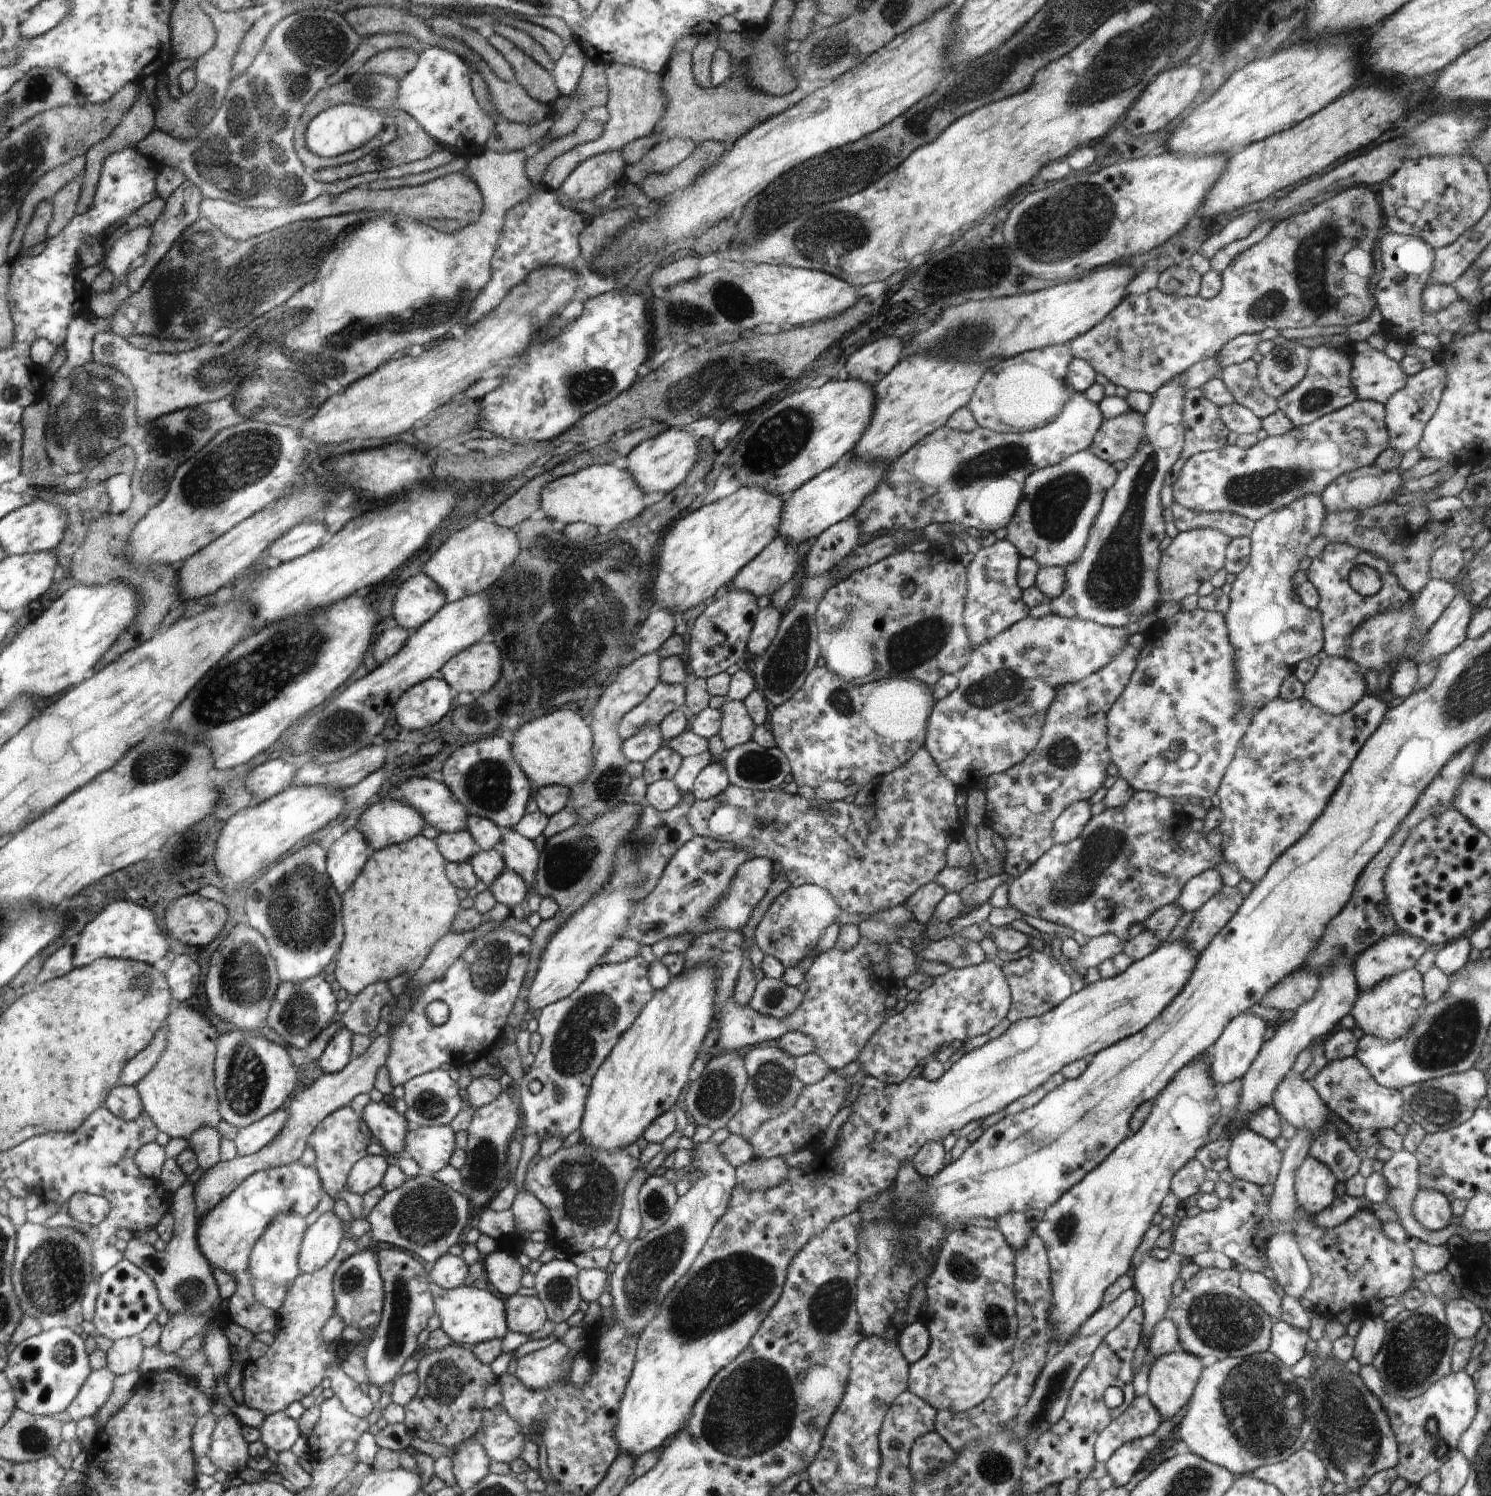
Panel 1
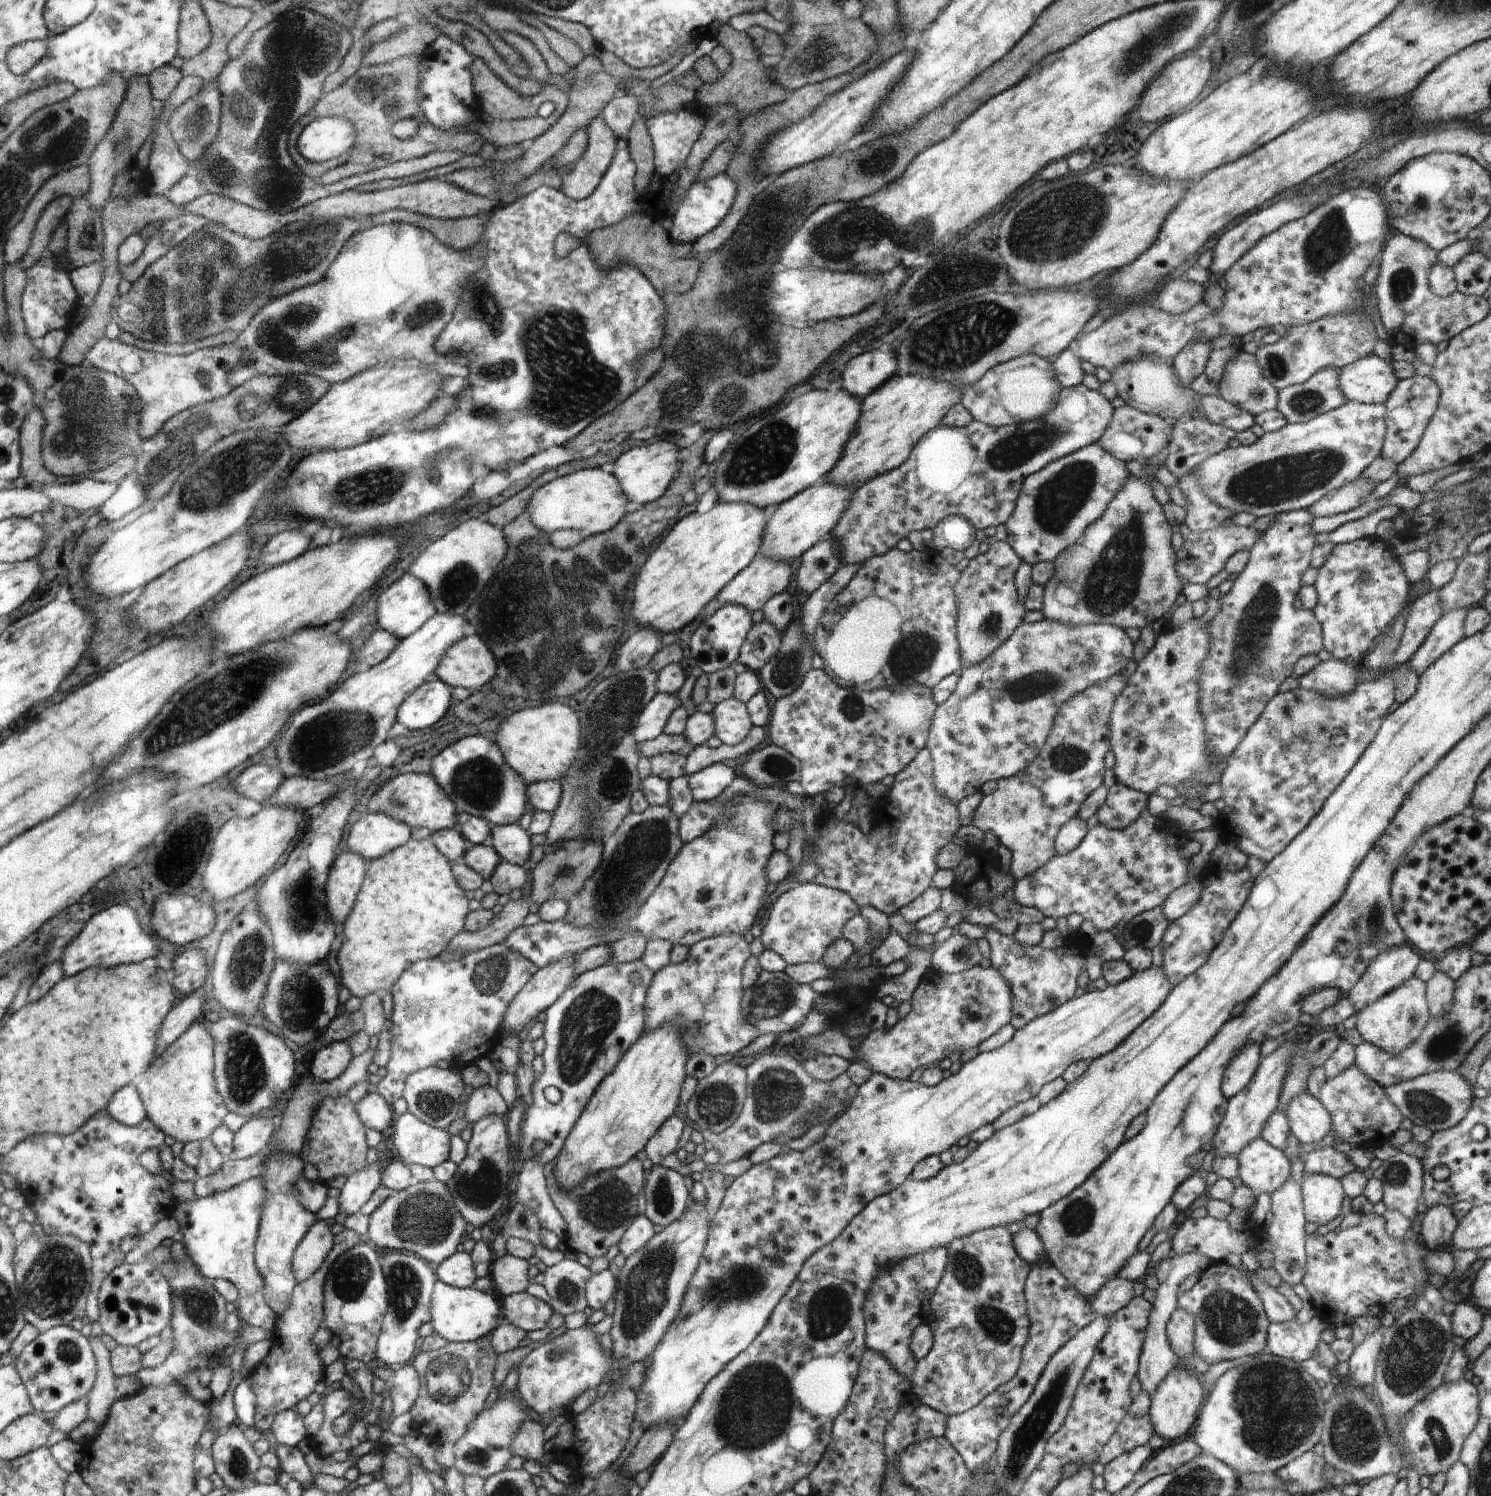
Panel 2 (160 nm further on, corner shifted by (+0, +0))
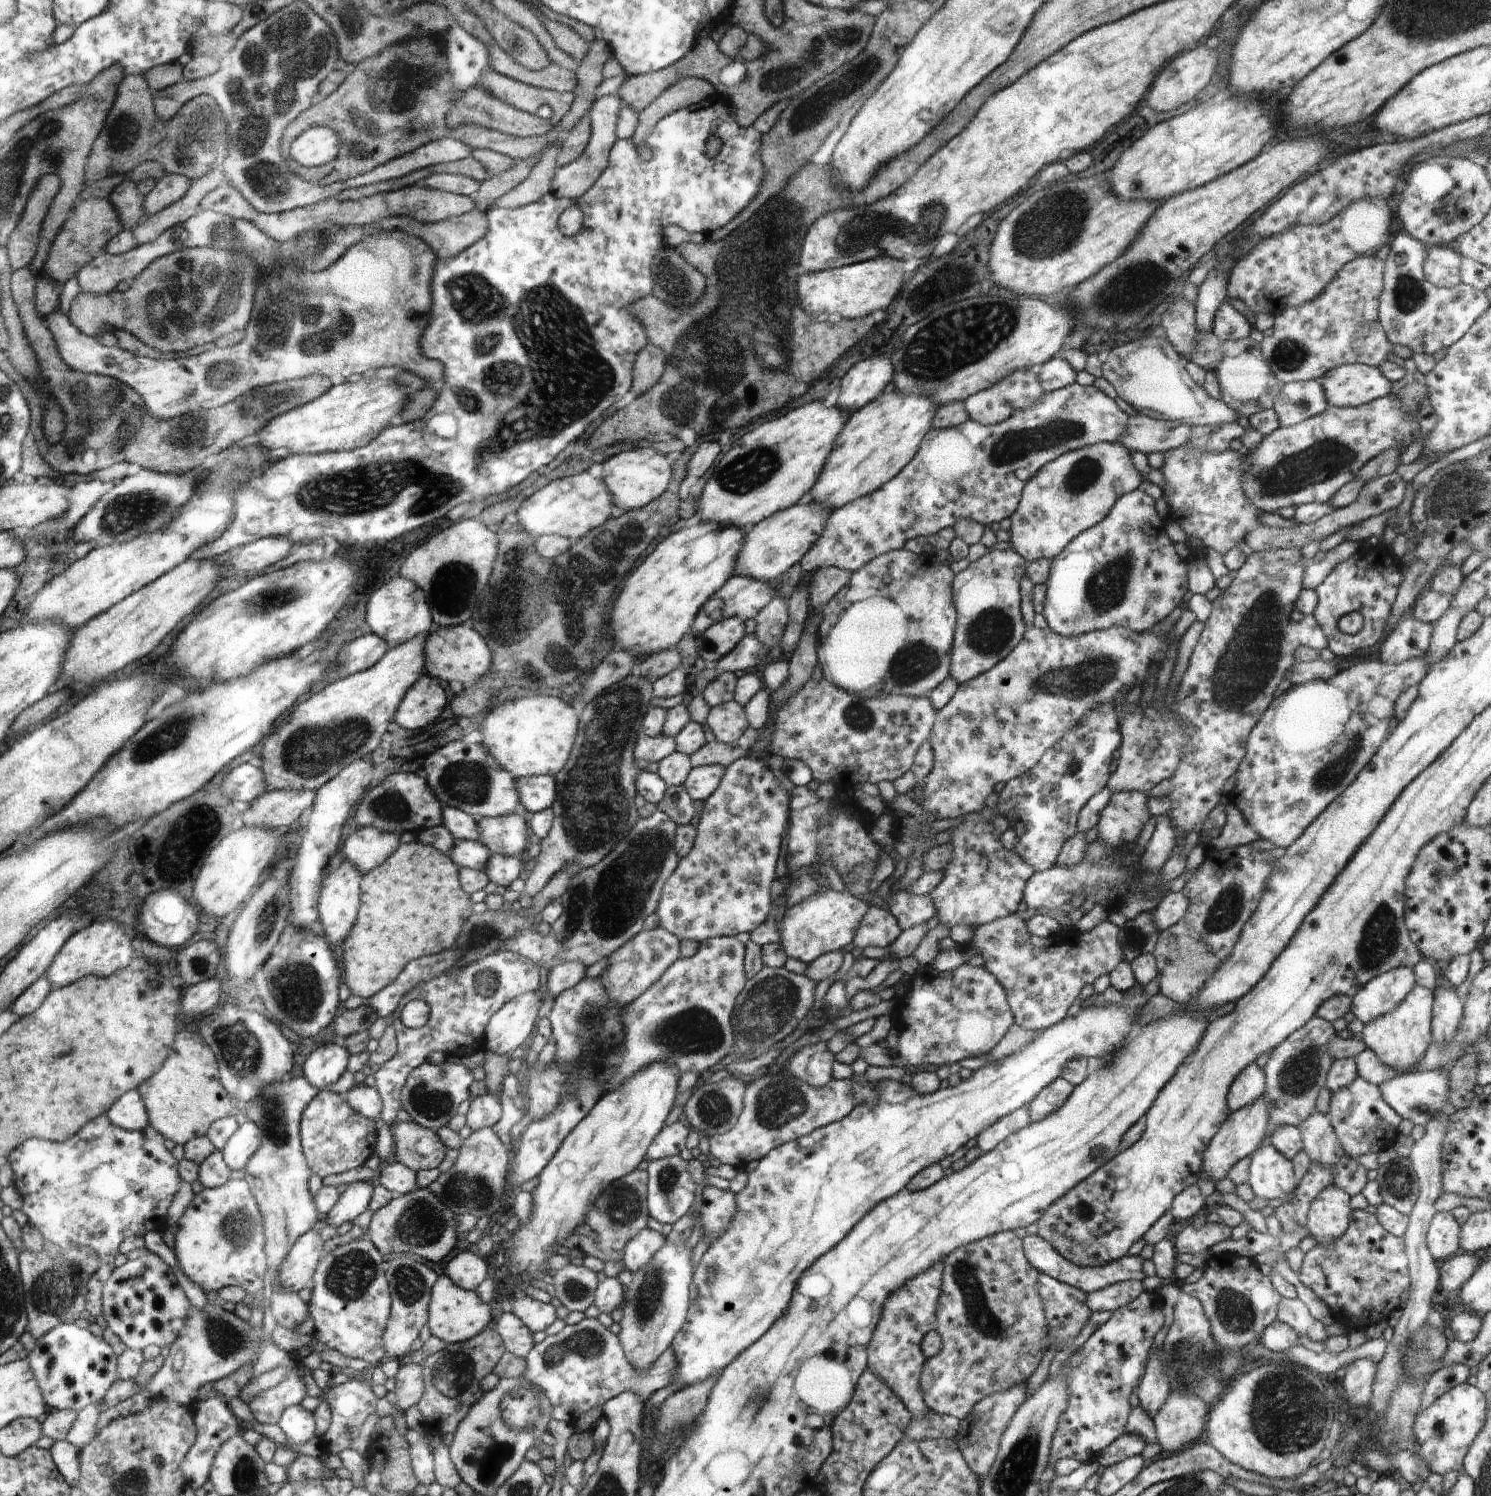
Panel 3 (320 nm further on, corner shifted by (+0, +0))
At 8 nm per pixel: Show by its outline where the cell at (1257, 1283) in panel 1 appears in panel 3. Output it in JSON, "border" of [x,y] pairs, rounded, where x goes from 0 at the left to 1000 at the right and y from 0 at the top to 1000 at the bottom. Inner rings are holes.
{"border":[[[860,867],[856,873],[856,882],[865,885],[875,896],[881,900],[887,898],[891,894],[889,886],[880,880],[879,876],[871,867],[865,868]]]}

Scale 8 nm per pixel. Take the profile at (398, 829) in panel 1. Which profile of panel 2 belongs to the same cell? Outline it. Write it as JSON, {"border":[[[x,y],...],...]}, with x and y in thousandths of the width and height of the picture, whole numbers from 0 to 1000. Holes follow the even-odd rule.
{"border":[[[247,543],[239,548],[232,559],[234,568],[240,570],[244,575],[250,576],[263,568],[272,565],[276,560],[276,553],[269,548],[264,547],[258,543]]]}

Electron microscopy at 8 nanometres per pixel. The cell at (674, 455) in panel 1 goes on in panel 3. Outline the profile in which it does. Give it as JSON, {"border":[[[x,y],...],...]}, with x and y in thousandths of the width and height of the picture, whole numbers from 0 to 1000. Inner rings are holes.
{"border":[[[425,298],[423,301],[416,302],[404,309],[404,321],[410,331],[412,338],[417,341],[427,341],[441,333],[449,324],[451,311],[447,309],[445,303],[437,299]]]}

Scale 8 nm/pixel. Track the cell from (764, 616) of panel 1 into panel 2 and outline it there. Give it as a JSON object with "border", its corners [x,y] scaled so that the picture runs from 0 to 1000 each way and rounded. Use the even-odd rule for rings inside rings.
{"border":[[[510,416],[502,421],[494,441],[500,447],[509,449],[523,433],[524,424],[516,416]]]}

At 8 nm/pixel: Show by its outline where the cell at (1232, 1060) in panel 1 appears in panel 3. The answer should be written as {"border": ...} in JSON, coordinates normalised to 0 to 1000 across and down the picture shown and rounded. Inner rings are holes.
{"border":[[[842,711],[838,711],[830,717],[825,725],[823,737],[825,743],[838,739],[846,734],[848,729],[848,717]]]}

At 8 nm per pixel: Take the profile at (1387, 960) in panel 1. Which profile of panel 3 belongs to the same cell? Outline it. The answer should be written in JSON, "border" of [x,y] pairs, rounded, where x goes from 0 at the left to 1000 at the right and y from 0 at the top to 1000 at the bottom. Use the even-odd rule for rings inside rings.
{"border":[[[938,646],[918,655],[906,666],[907,678],[915,683],[934,676],[950,658],[948,646]]]}

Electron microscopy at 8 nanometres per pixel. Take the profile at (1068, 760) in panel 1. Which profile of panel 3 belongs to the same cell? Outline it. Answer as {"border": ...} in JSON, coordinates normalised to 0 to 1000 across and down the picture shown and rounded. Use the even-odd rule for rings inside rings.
{"border":[[[736,471],[719,489],[704,499],[691,515],[677,521],[670,530],[670,537],[667,540],[661,539],[657,543],[664,549],[669,544],[675,547],[683,560],[679,570],[694,583],[708,579],[714,564],[723,556],[724,541],[732,532],[742,525],[746,504],[752,498],[750,477],[751,474],[747,471]]]}

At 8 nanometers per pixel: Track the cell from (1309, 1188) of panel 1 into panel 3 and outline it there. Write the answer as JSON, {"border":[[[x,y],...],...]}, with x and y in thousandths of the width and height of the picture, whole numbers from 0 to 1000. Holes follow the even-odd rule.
{"border":[[[893,791],[880,803],[877,811],[878,826],[883,831],[894,831],[904,822],[906,815],[905,798]]]}

